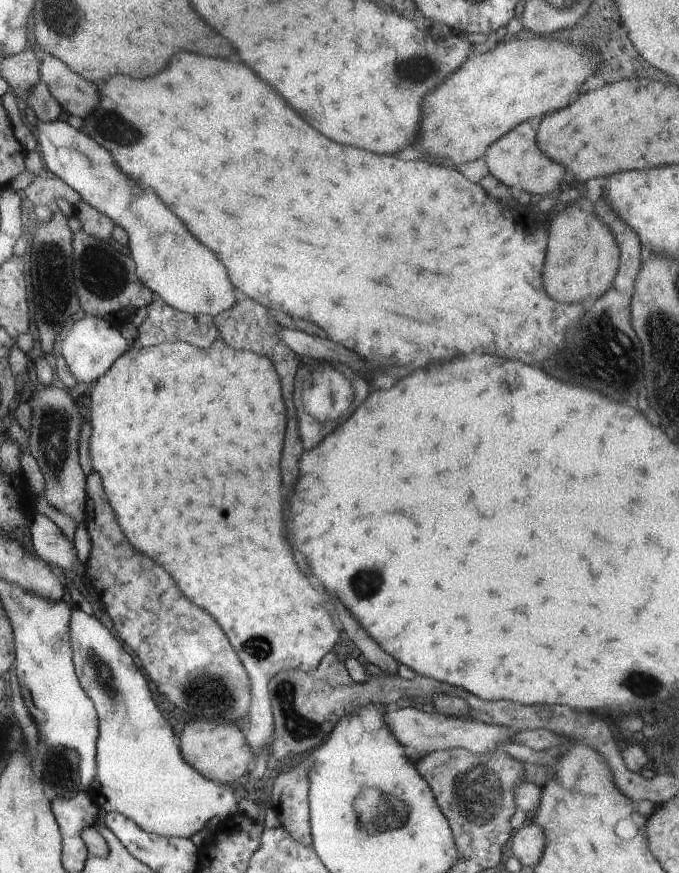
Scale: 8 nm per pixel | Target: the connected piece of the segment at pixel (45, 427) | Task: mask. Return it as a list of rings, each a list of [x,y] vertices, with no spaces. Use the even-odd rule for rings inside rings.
[[[59,382],[45,387],[37,384],[32,389],[33,394],[28,399],[32,409],[31,425],[28,430],[30,434],[29,449],[44,477],[45,485],[42,497],[52,508],[55,508],[64,516],[72,518],[76,524],[82,525],[87,494],[85,491],[85,474],[79,463],[78,433],[82,422],[82,416],[77,408],[79,401],[74,399],[71,392]]]

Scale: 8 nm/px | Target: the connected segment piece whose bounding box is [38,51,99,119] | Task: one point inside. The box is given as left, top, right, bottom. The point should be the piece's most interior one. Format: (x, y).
(76, 95)

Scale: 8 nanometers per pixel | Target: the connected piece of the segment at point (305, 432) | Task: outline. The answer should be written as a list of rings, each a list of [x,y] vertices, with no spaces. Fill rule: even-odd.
[[[306,362],[296,370],[293,402],[298,410],[296,414],[300,420],[300,436],[306,450],[314,448],[326,434],[332,432],[332,428],[338,426],[336,418],[342,416],[342,412],[348,406],[358,406],[370,392],[367,382],[356,375],[352,369],[347,370],[348,379],[343,375],[343,364],[340,365],[338,371],[334,369],[333,364],[326,364],[326,362],[314,364]],[[302,400],[304,400],[306,410],[302,410]]]

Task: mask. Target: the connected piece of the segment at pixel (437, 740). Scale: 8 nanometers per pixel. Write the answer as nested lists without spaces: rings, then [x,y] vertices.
[[[414,707],[388,708],[385,712],[385,723],[397,741],[408,752],[428,754],[434,751],[465,748],[474,754],[495,750],[498,745],[512,743],[510,732],[504,725],[489,725],[458,717],[449,717],[438,712],[427,713]]]

